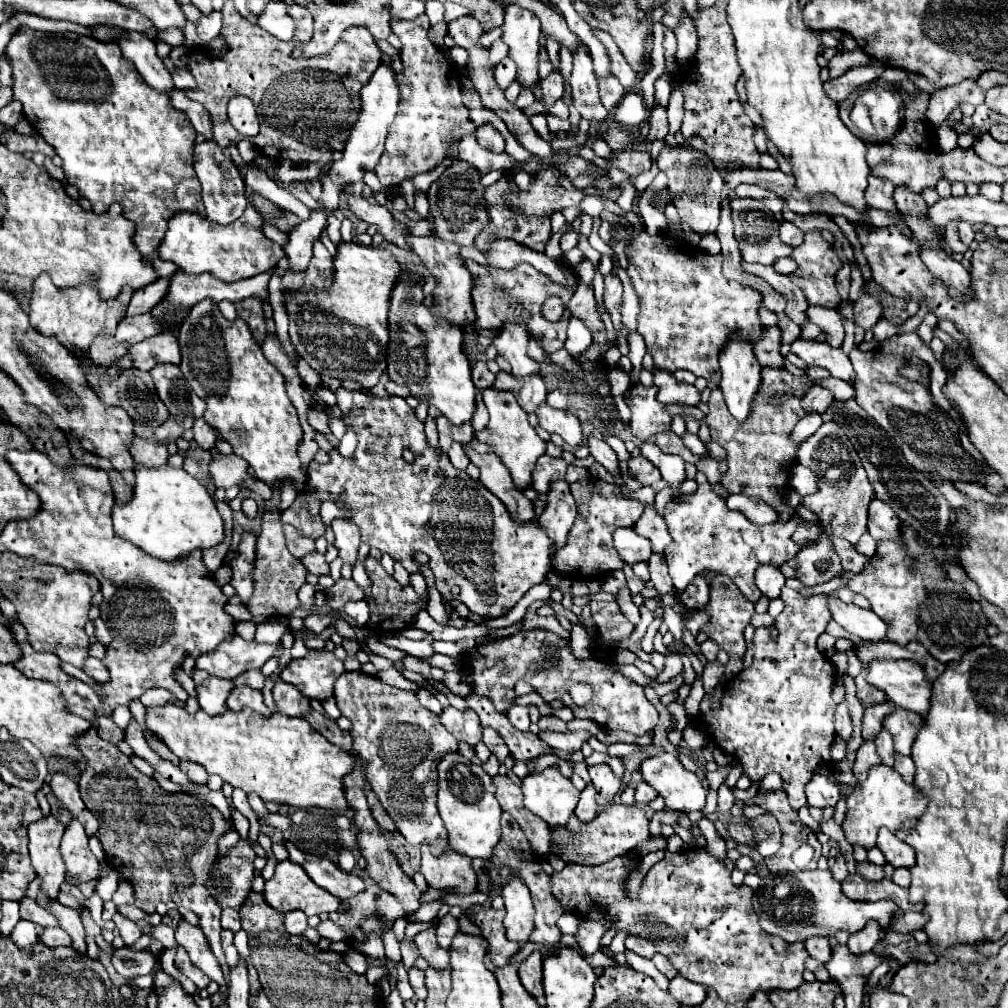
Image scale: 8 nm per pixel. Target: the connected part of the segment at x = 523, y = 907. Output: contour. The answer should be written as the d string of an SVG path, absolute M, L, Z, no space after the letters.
M511 877L501 889L501 897L505 901L505 929L509 941L525 945L529 933L533 929L533 903L529 897L527 885L519 877Z

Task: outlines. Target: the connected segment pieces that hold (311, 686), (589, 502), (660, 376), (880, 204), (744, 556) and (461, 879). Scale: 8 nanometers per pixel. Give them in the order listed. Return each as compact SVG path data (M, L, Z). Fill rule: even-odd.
M309 651L303 659L293 659L283 671L281 671L281 679L293 687L297 687L305 697L309 699L317 699L317 701L325 701L329 697L333 697L333 683L335 679L345 673L343 661L339 661L331 651Z
M585 479L571 485L571 495L577 503L577 521L569 531L565 547L557 549L553 557L553 569L565 577L587 581L587 577L605 575L617 569L623 569L621 559L613 547L613 531L619 527L633 527L645 511L645 505L623 497L623 493L607 481Z
M653 367L653 385L659 387L659 401L665 405L697 405L701 401L701 393L689 385L681 383L673 377L673 373L661 371Z
M869 177L869 187L865 191L865 199L867 199L867 205L871 205L873 209L879 209L879 211L885 211L889 213L891 217L897 217L897 207L895 207L895 201L893 201L893 185L889 185L889 181L881 181L879 177Z
M697 473L695 481L699 483L699 487L693 495L685 495L679 501L669 501L665 509L665 523L669 527L673 541L667 545L663 555L669 565L673 587L679 593L685 591L685 587L695 579L695 575L715 571L727 575L747 601L757 603L761 599L761 593L757 593L757 585L753 581L757 567L759 565L781 567L783 563L791 561L803 547L815 545L825 533L821 525L809 523L799 515L793 515L787 523L755 525L743 513L731 511L725 505L725 501L705 481L703 473ZM797 525L805 525L809 529L809 535L803 541L803 545L793 541L793 533Z
M421 845L421 873L429 887L447 889L449 893L475 893L477 891L477 875L467 857L459 853L445 853L445 857L433 857L425 845Z

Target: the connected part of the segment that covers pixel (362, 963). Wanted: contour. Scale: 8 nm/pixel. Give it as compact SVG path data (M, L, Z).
M351 948L347 952L343 953L345 963L358 974L365 974L368 965L367 960L369 957L359 953L357 950Z

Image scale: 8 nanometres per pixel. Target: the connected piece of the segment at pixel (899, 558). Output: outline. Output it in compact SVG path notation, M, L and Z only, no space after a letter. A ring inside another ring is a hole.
M903 527L901 533L907 549L901 549L895 541L881 541L875 557L871 559L871 565L863 573L851 577L847 587L865 595L871 603L871 609L889 625L885 637L887 641L897 645L917 641L931 657L941 663L959 661L965 651L987 641L987 617L983 615L977 601L959 599L959 595L950 593L945 569L939 567L931 557L935 551L947 549L947 545L919 545L917 533L909 527ZM927 637L933 643L927 643Z

